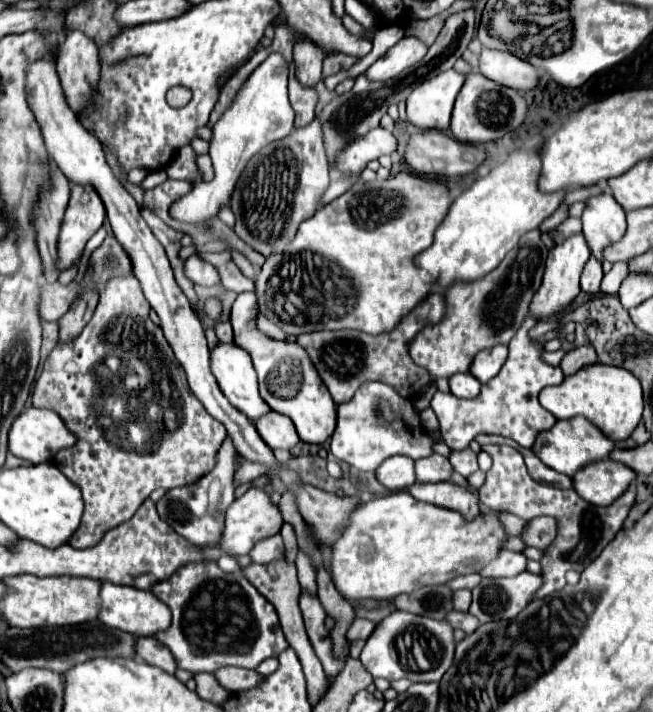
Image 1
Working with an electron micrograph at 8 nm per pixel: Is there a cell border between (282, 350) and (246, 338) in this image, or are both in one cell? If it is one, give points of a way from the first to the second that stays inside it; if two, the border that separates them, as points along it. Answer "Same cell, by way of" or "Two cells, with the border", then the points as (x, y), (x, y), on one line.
Same cell, by way of (264, 345)

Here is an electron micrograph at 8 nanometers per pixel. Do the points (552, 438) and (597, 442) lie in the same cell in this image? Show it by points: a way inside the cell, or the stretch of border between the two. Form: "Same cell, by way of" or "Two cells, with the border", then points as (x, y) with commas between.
Same cell, by way of (574, 444)

